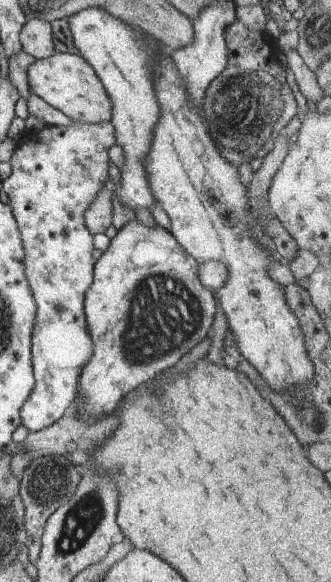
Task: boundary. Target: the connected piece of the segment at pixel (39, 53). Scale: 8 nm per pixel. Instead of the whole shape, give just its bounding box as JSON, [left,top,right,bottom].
[19,19,56,59]

